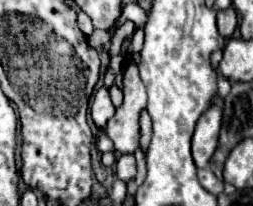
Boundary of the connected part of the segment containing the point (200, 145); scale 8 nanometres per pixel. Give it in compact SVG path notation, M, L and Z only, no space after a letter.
M211 106L197 120L195 134L191 140L191 152L197 168L205 168L211 154L215 152L219 128L221 128L221 106Z

